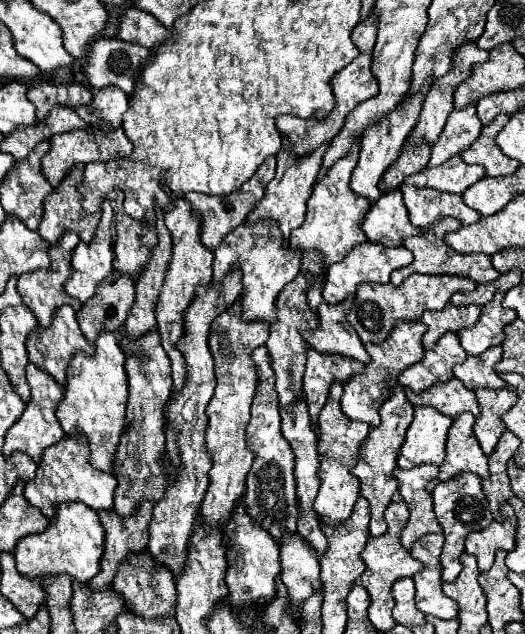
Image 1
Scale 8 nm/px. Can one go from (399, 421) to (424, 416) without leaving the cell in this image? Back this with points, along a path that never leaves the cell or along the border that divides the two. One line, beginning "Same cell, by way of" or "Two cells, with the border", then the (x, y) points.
Two cells, with the border (398, 468), (397, 459), (399, 458), (402, 444), (405, 442), (407, 429), (414, 419), (414, 407)

